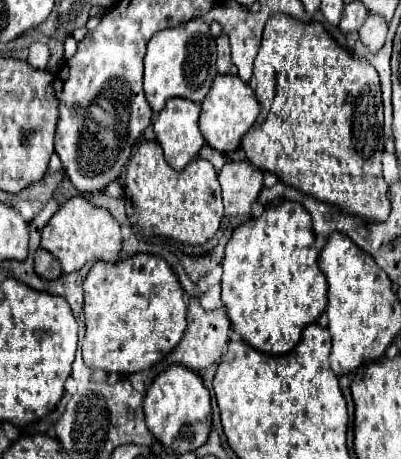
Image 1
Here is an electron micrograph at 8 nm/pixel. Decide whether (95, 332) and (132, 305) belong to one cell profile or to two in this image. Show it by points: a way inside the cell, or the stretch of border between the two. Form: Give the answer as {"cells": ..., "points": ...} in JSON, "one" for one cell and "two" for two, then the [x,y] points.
{"cells":"one","points":[[109,315]]}

